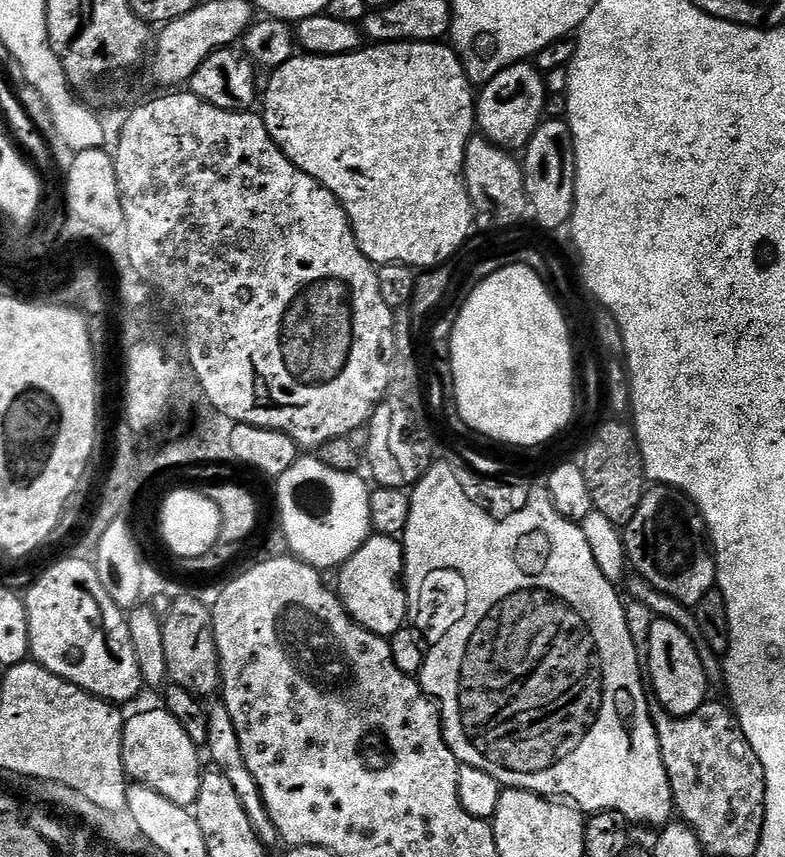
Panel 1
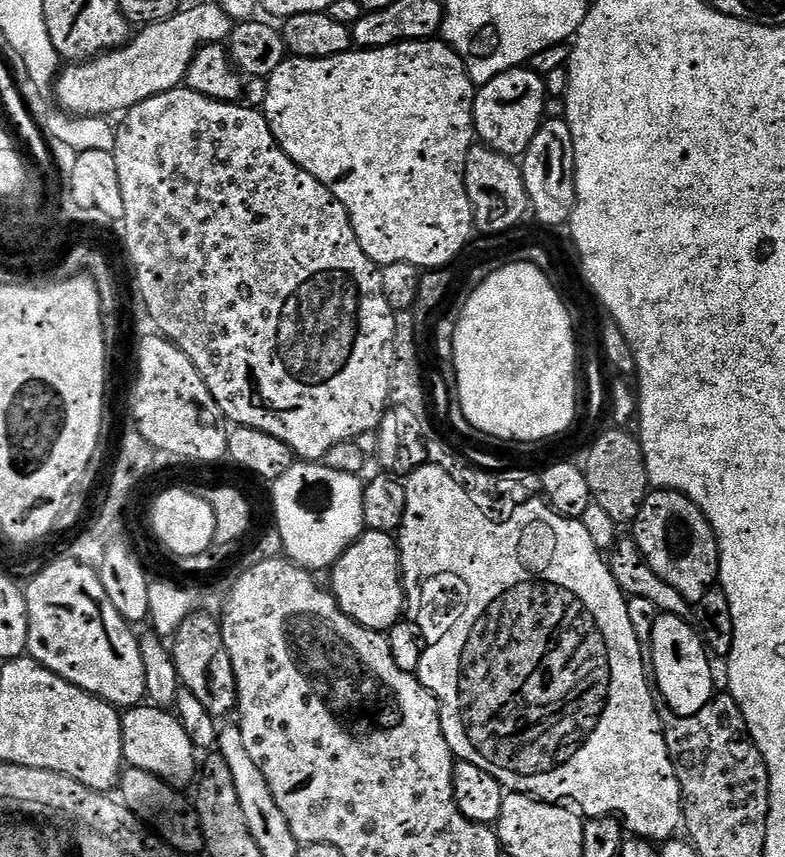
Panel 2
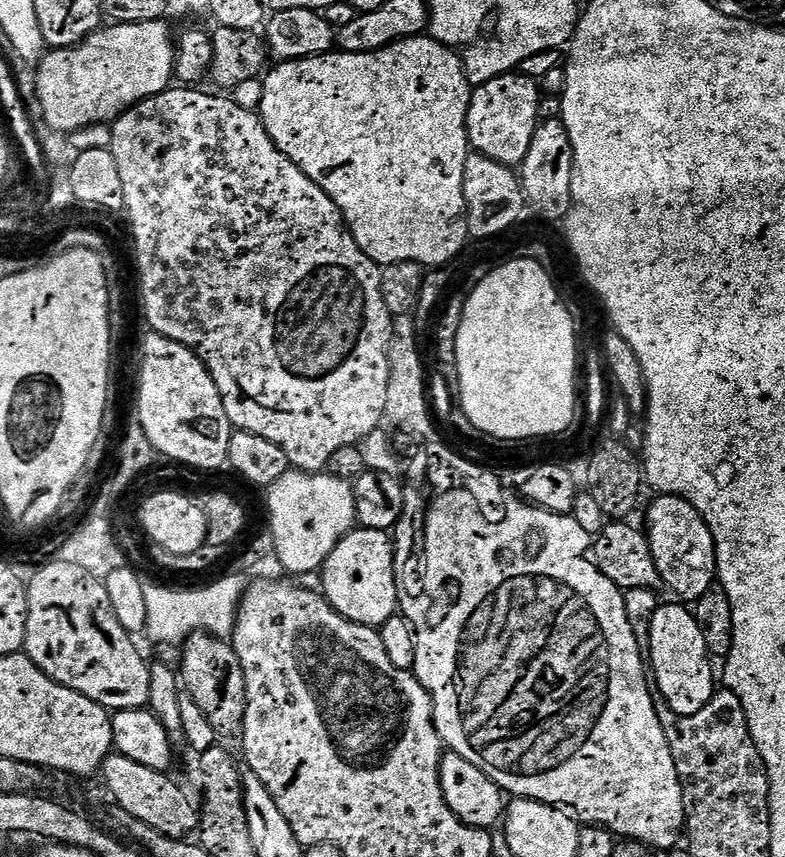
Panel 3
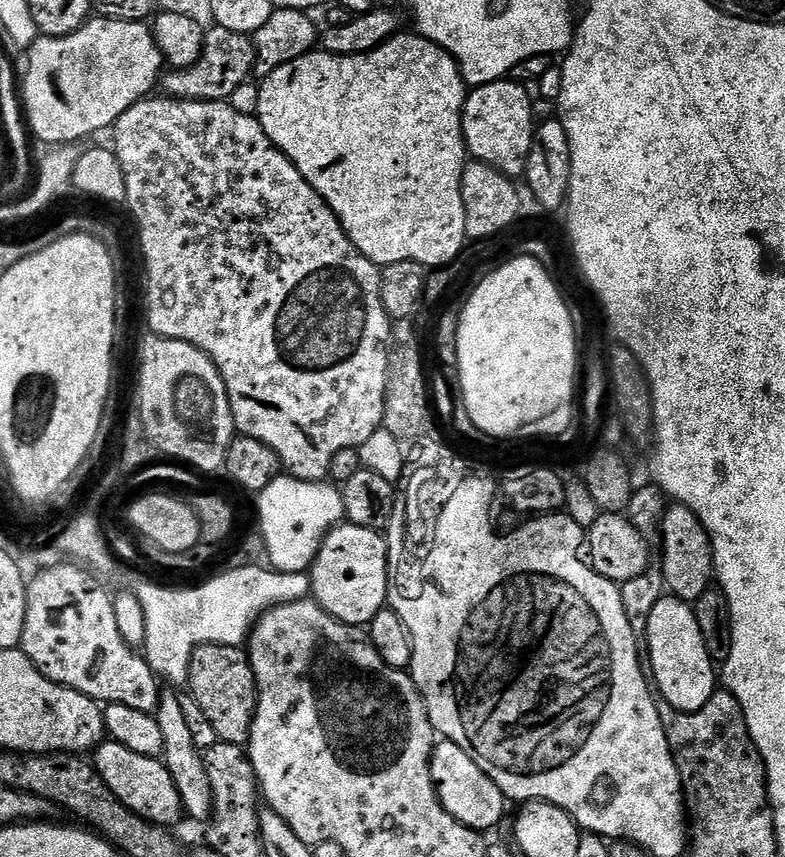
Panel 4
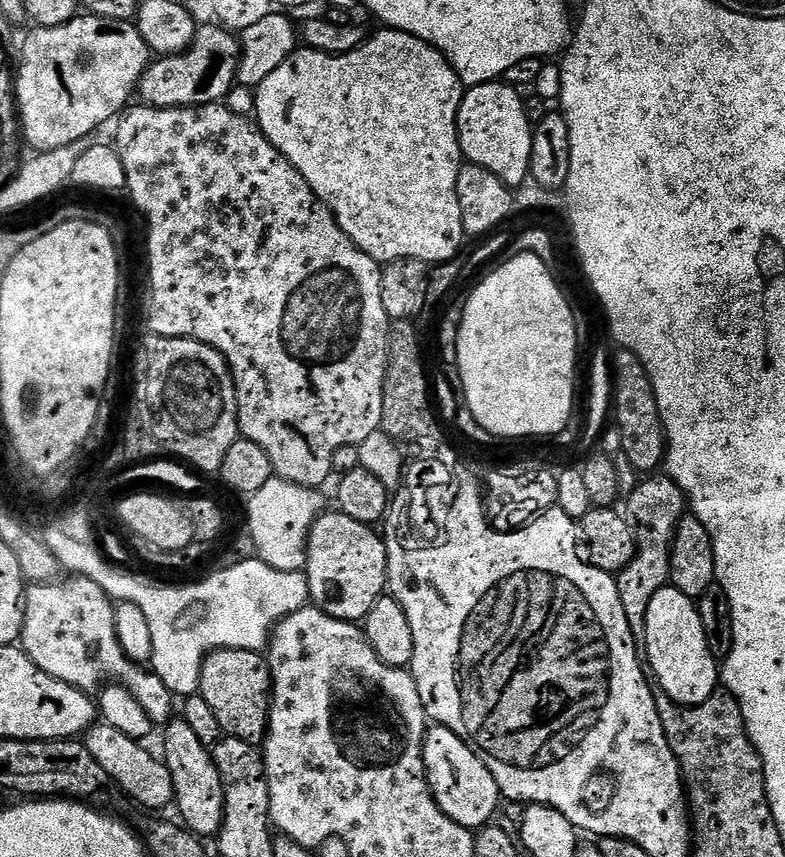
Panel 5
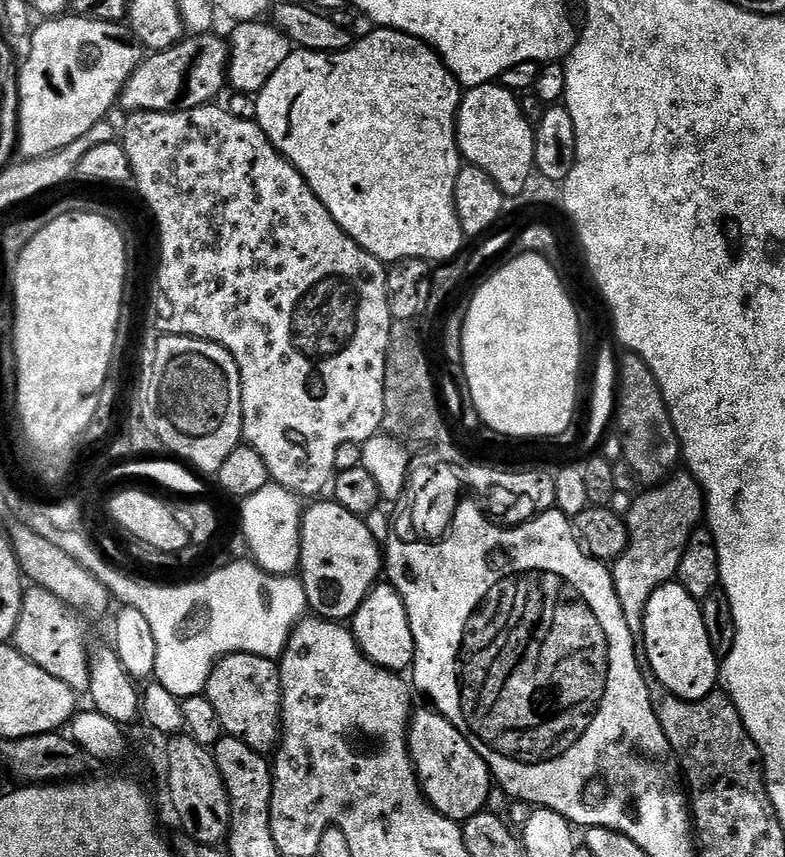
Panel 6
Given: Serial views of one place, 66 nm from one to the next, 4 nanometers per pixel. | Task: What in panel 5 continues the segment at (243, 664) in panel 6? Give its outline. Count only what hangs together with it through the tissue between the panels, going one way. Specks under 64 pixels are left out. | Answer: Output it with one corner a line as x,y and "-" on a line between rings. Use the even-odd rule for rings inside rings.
218,649
201,664
198,695
206,698
218,717
224,736
233,736
247,744
263,745
268,734
268,711
272,705
272,675
267,659
250,649

